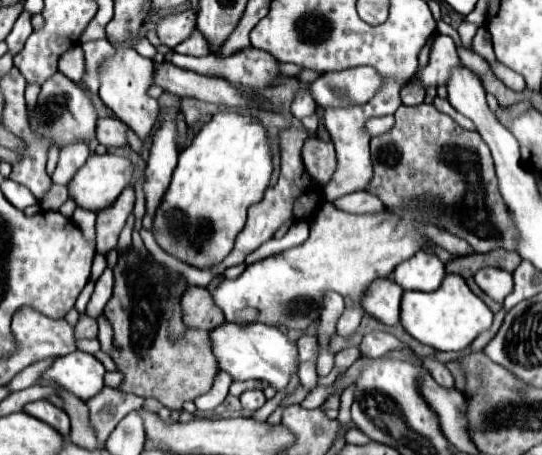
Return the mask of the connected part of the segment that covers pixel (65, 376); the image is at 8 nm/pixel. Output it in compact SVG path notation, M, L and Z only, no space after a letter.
M76 350L68 356L56 358L52 366L40 374L40 382L54 382L86 402L102 392L104 372L104 366L92 354Z

